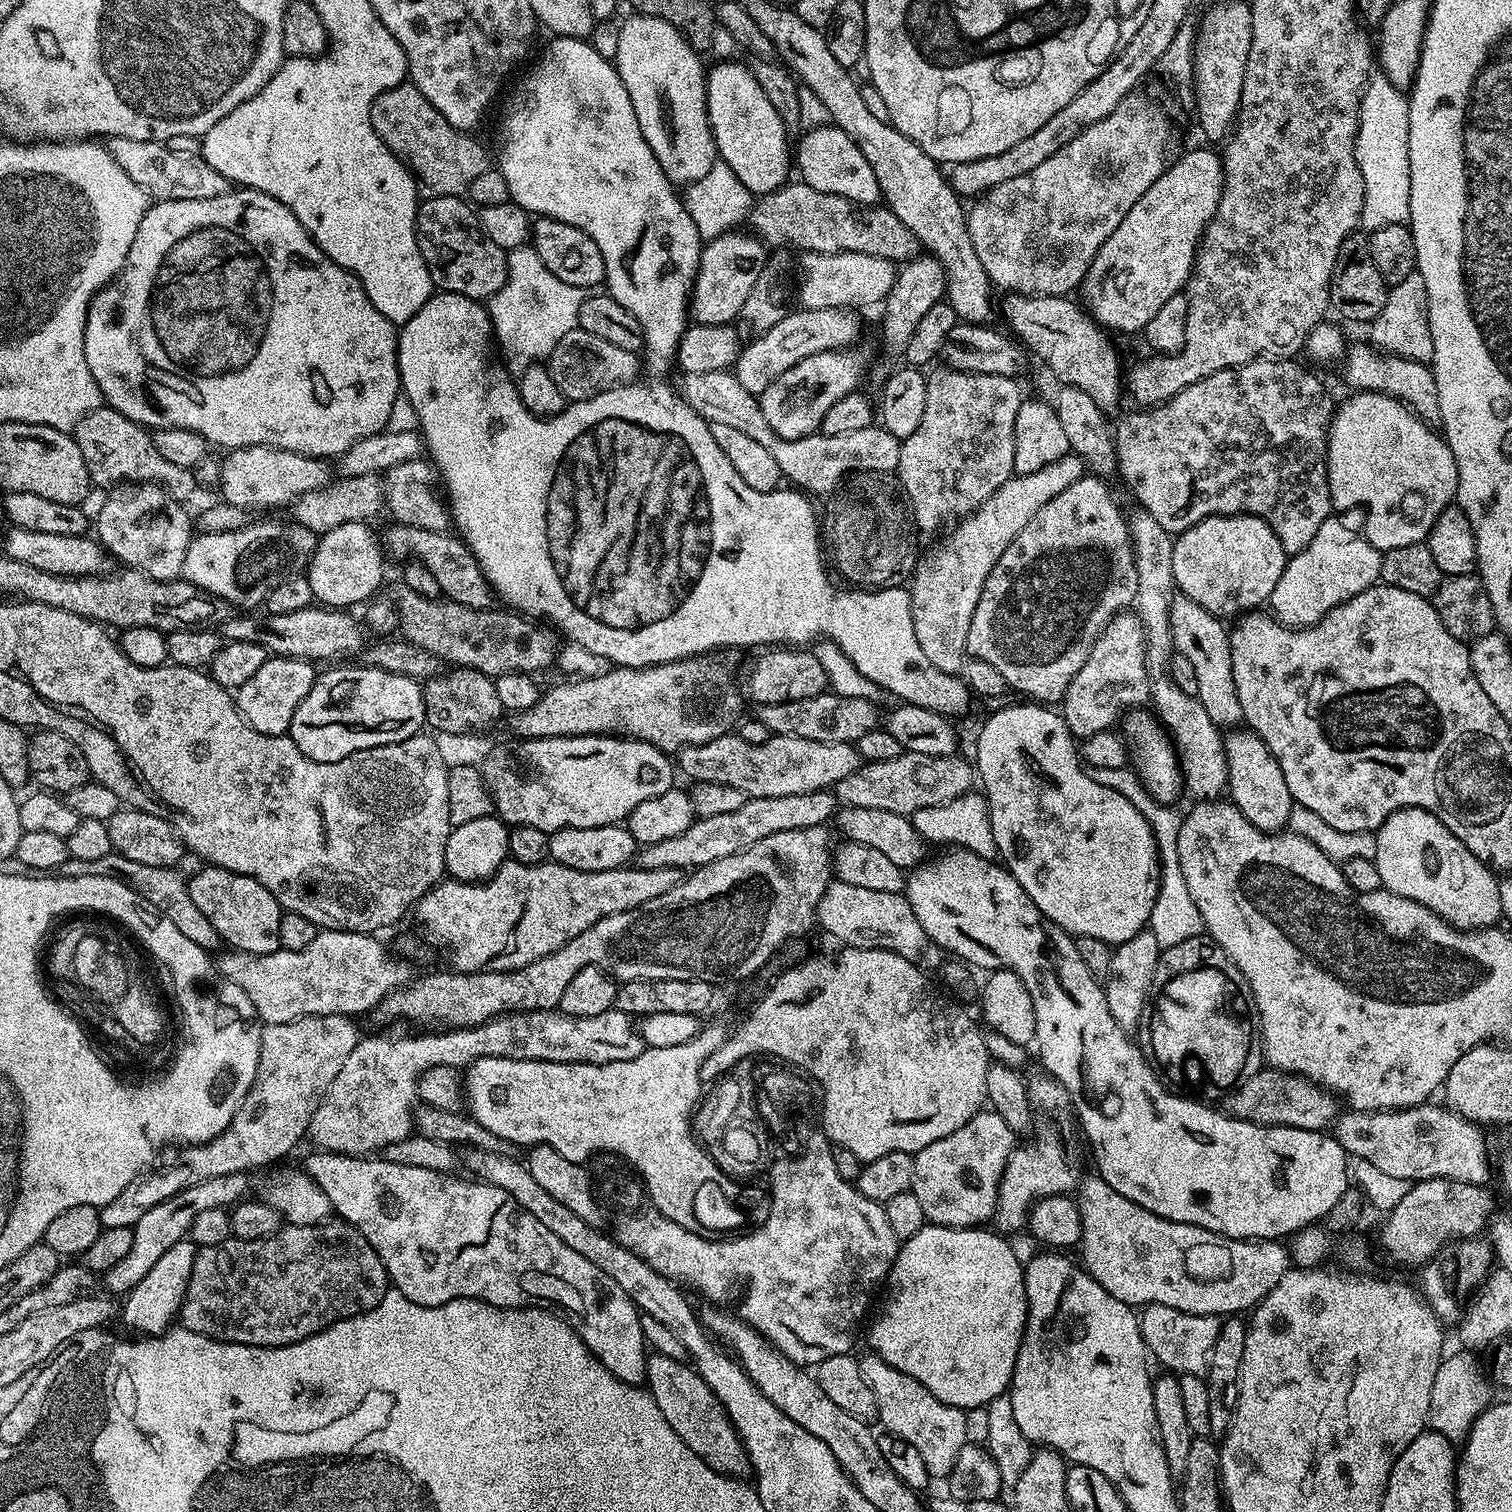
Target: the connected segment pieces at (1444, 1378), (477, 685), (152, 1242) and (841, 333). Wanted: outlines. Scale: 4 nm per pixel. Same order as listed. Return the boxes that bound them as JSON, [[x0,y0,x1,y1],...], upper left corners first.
[[1428,1350,1492,1442],[423,667,504,736],[102,1172,249,1294],[734,308,860,393]]

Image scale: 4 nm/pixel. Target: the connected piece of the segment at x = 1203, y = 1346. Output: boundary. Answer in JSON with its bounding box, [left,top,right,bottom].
[1139,1304,1221,1376]

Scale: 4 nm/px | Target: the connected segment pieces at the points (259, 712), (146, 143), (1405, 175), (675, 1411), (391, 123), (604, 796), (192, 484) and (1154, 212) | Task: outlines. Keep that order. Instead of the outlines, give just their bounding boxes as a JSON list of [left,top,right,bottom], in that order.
[[234,655,318,736],[106,136,230,201],[1356,74,1410,229],[646,1354,753,1478],[370,82,490,197],[482,734,674,834],[74,406,197,502],[1082,148,1224,333]]

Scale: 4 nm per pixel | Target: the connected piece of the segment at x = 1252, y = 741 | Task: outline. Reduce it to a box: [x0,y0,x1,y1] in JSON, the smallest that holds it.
[1223,730,1294,832]

